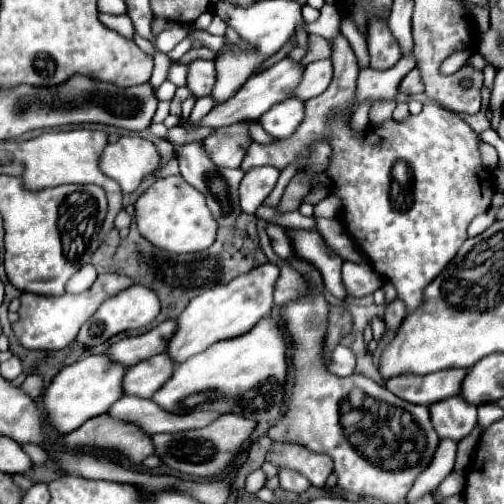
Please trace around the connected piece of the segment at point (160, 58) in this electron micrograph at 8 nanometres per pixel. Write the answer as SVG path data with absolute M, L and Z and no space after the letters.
M151 30L151 33L153 34L152 44L155 48L155 52L153 55L154 68L149 82L156 90L165 80L167 80L168 69L171 64L171 60L166 54L158 50L155 44L157 35L155 32L153 32L153 30Z

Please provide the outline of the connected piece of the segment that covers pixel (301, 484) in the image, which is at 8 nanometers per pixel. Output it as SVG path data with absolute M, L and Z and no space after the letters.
M281 468L279 470L279 480L281 480L281 486L285 490L297 492L297 494L305 492L311 486L311 482L303 474L299 474L297 470L291 470L291 468Z

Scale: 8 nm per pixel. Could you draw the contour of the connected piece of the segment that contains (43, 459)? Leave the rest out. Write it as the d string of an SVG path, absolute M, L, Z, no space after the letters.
M27 444L27 446L23 446L23 448L25 448L25 452L29 452L33 464L37 464L37 466L45 466L45 464L47 464L49 458L47 458L47 454L43 452L43 448L33 446L33 444Z

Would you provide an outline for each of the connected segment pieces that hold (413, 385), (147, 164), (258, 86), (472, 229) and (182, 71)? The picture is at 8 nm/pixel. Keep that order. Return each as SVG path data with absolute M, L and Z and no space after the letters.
M449 368L449 370L433 372L429 376L399 374L389 378L385 388L411 404L427 406L437 400L445 400L449 396L461 394L461 384L465 376L467 376L465 368Z
M121 136L115 144L107 144L99 160L101 172L117 180L125 194L135 192L141 180L157 166L157 148L139 136Z
M283 58L281 62L273 64L269 70L249 78L241 88L239 92L229 98L225 104L219 104L215 106L197 126L207 126L207 128L223 128L223 126L231 126L235 122L243 122L243 120L257 120L261 114L265 114L273 104L281 102L281 100L287 100L291 94L293 94L293 88L299 84L301 80L301 72L303 68L289 60L289 58Z
M489 208L487 212L479 214L479 216L469 224L469 236L477 236L477 234L481 234L481 232L487 230L493 222L495 222L495 210Z
M173 64L169 70L169 80L175 86L185 86L187 84L187 72L189 72L187 64Z

